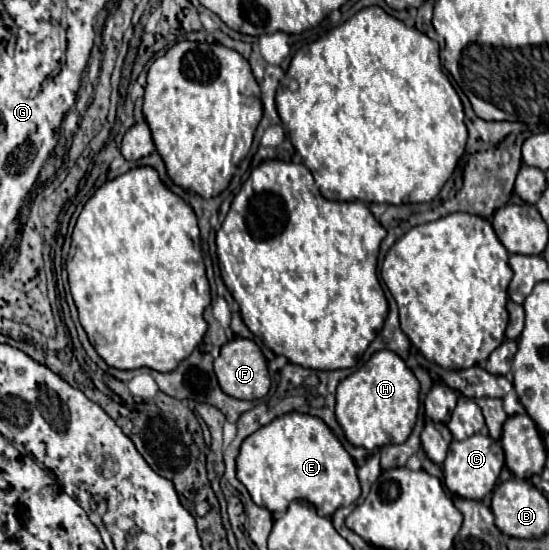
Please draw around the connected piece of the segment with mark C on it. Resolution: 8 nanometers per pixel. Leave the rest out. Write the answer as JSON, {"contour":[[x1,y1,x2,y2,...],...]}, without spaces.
{"contour":[[475,433,465,441,453,441,447,451,447,459,443,463,443,481,451,493,457,493,463,499,483,499,493,491,497,477,503,469,503,449,489,435]]}

